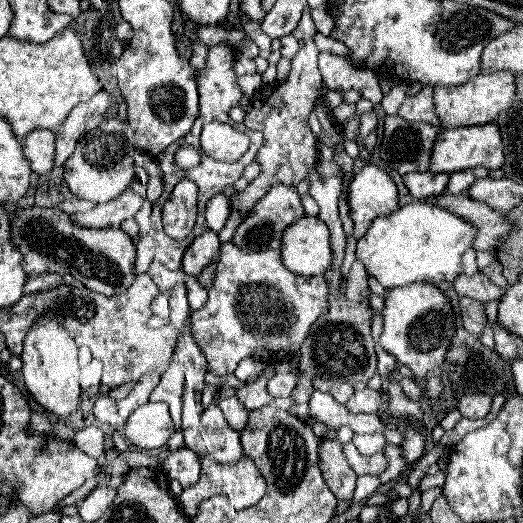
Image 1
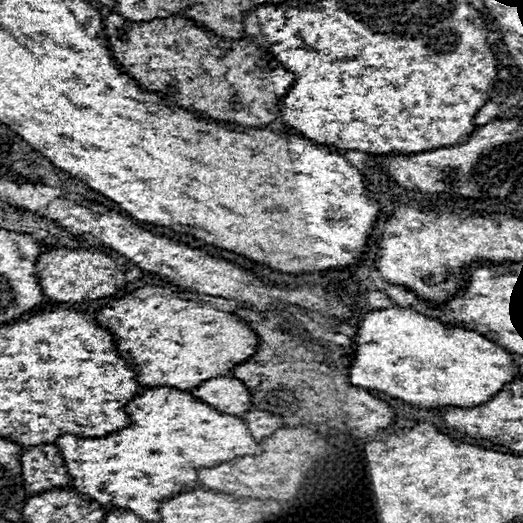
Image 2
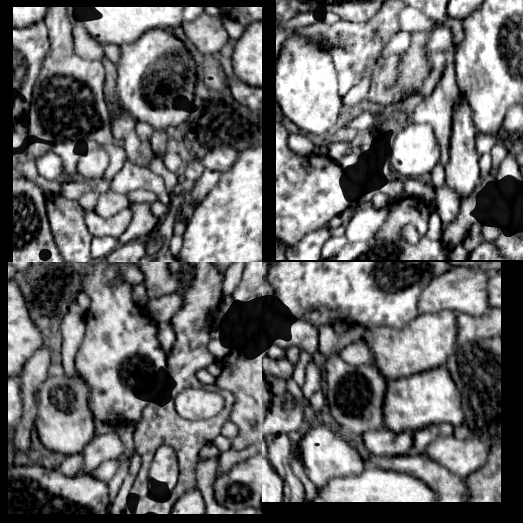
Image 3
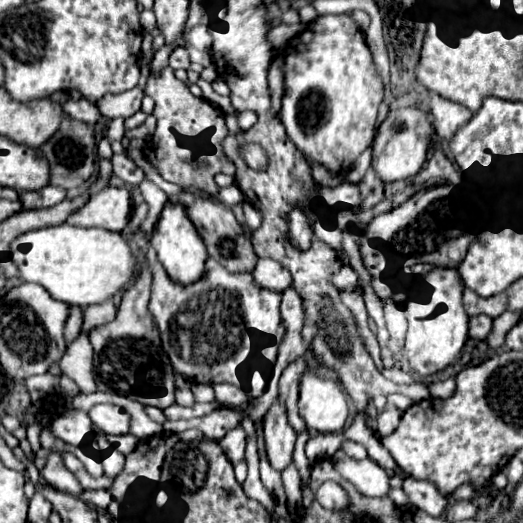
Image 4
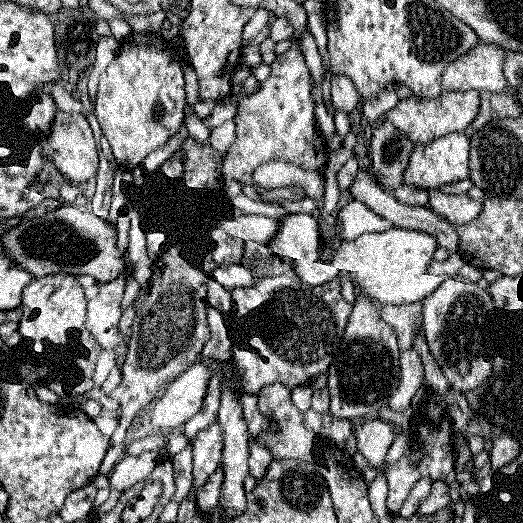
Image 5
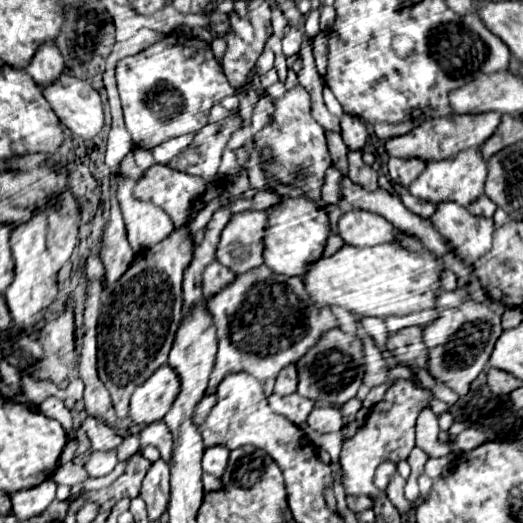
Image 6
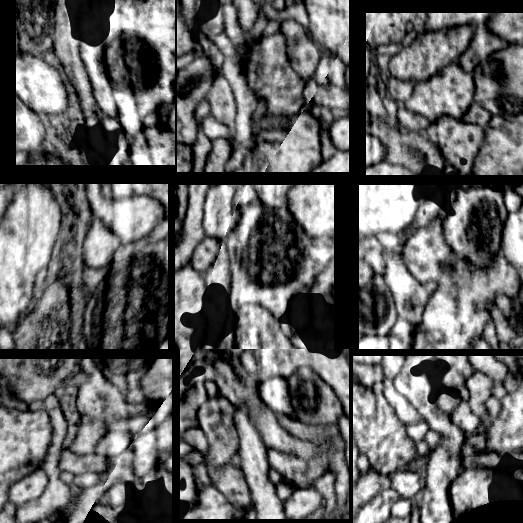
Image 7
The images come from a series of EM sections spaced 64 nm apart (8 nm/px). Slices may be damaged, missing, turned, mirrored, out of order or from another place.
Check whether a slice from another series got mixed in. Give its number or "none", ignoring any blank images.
2

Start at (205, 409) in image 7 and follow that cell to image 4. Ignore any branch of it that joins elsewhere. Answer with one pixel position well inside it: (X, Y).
(279, 438)

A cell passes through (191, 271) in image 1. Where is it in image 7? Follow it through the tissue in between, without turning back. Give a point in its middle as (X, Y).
(205, 253)

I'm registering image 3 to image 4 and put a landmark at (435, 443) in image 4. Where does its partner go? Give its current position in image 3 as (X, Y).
(306, 195)

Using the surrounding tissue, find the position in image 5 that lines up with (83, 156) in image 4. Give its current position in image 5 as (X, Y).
(382, 156)

